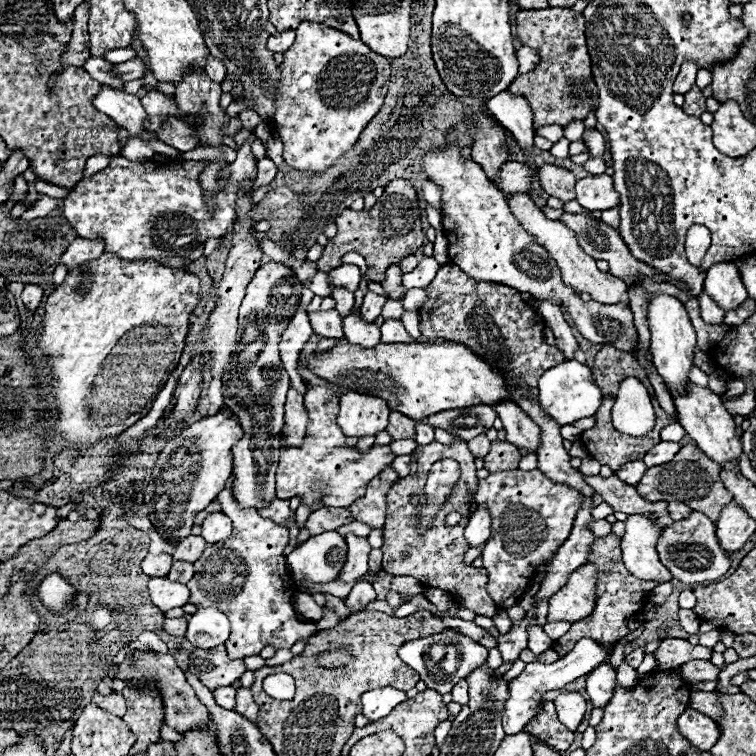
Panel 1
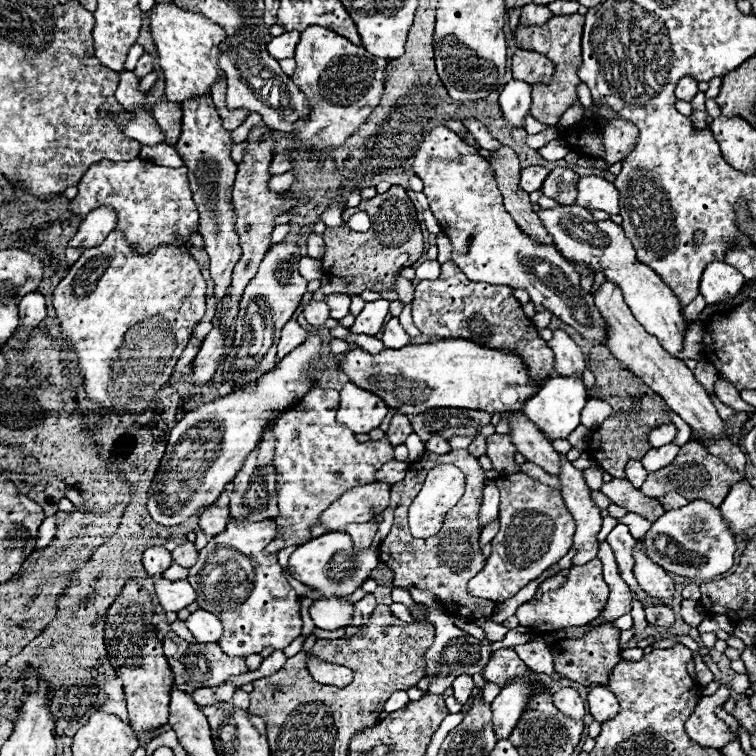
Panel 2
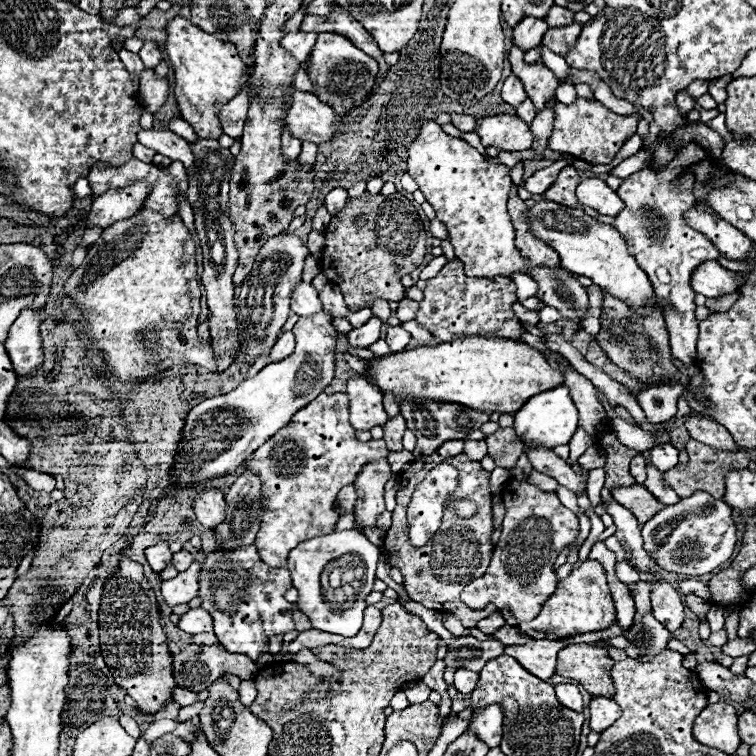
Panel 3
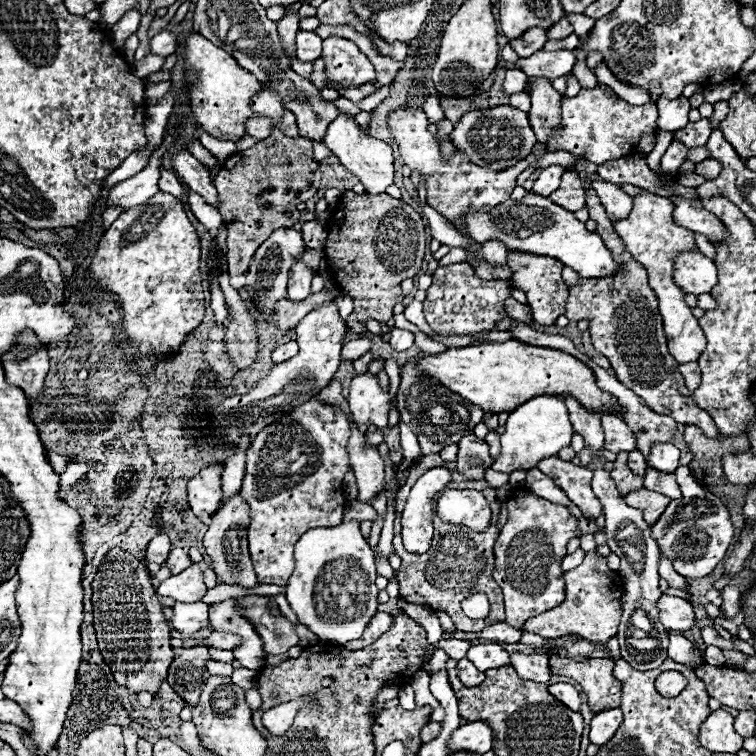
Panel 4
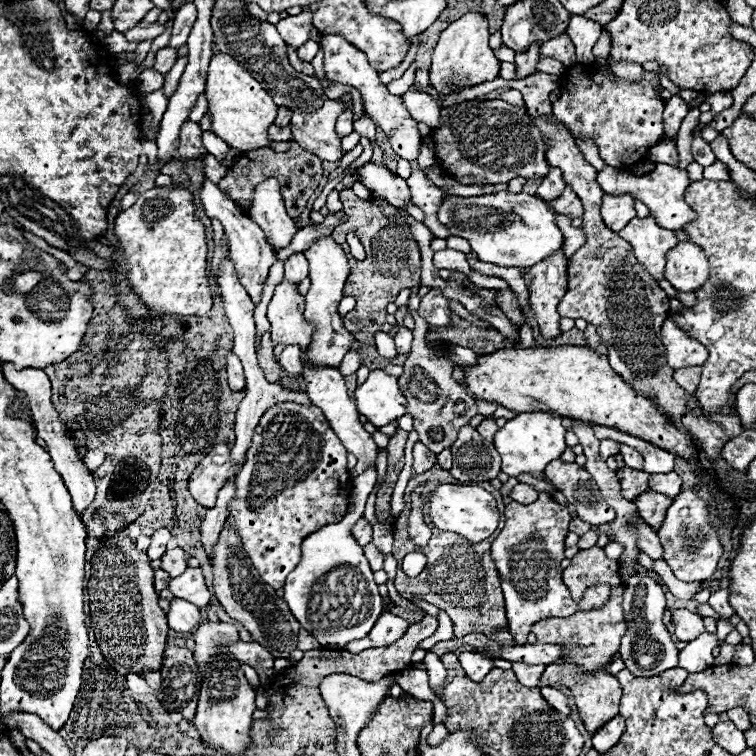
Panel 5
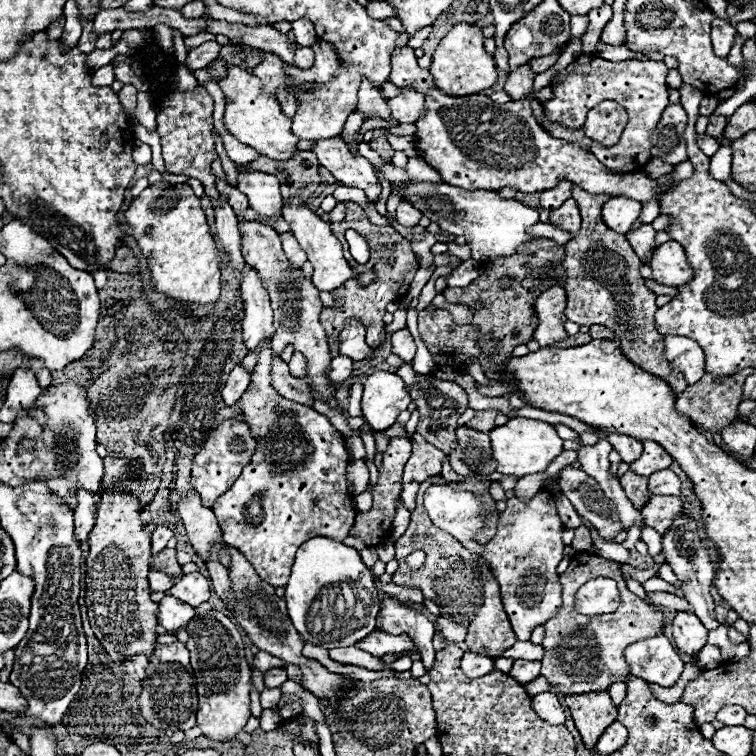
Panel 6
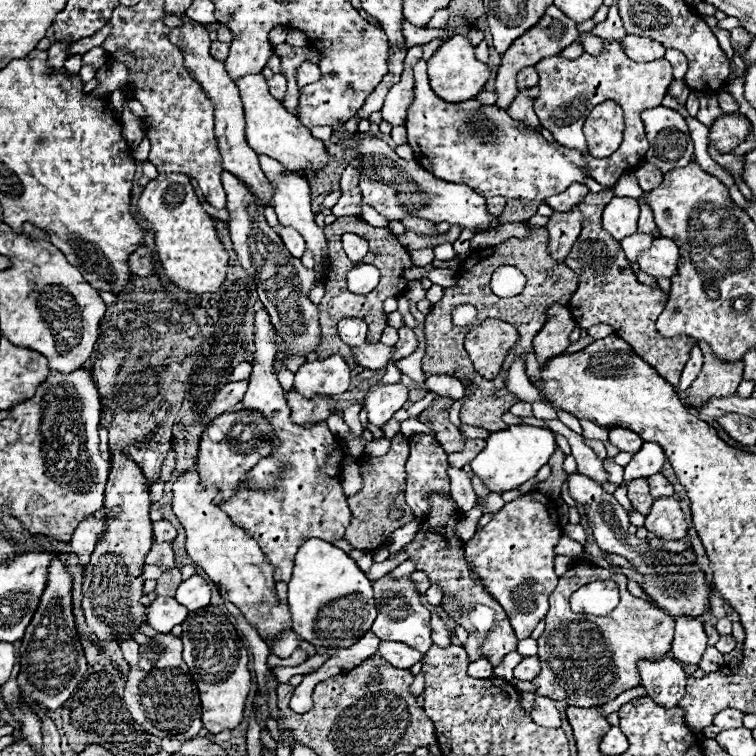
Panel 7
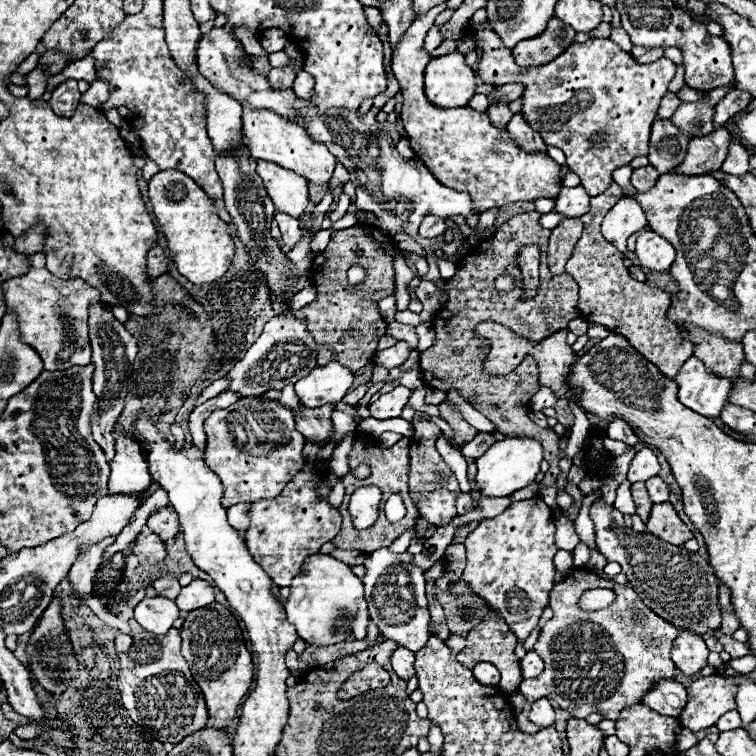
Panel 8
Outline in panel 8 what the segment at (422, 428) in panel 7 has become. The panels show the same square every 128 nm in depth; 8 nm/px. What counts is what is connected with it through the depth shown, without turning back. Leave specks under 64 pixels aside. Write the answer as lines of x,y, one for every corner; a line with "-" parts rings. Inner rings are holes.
440,434
437,445
440,446
440,452
442,452
444,462
450,466
450,470
454,470
454,476
456,476
460,488
466,490
466,492
470,492
470,484
468,484
468,478
466,478
466,460
460,456
458,450
454,450
454,448
446,442
446,436
444,436
444,434

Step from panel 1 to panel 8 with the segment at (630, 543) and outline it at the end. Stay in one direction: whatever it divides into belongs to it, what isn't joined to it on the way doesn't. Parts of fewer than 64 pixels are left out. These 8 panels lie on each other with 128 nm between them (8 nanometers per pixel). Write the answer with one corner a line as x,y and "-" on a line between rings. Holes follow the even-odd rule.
682,630
676,636
674,646
672,646
672,662
684,674
692,676
692,674
700,672
706,666
706,658
708,658
708,648
700,634

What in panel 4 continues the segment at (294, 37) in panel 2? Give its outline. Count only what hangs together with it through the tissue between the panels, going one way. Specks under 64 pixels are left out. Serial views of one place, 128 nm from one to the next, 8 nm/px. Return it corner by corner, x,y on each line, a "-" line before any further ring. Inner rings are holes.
298,30
296,34
296,58
302,62
312,62
320,58
322,38
308,30

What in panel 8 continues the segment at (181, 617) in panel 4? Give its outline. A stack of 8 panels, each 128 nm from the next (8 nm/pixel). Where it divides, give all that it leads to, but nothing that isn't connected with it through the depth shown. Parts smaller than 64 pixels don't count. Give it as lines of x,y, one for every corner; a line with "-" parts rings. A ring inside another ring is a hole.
164,596
144,598
134,608
134,618
144,630
152,634
166,634
172,628
174,620
180,618
180,608
174,604
174,600

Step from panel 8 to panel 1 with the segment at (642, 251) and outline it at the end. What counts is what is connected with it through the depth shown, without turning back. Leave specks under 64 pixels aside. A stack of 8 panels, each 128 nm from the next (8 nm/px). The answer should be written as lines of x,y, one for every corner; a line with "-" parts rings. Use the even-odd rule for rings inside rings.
720,262
710,266
706,272
704,292
708,292
722,310
736,310
748,298
734,262

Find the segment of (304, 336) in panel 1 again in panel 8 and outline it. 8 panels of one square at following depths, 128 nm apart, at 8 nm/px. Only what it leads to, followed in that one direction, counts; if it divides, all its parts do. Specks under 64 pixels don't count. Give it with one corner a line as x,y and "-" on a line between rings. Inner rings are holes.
332,360
302,376
294,388
304,406
322,406
326,402
340,402
348,394
352,380
354,374

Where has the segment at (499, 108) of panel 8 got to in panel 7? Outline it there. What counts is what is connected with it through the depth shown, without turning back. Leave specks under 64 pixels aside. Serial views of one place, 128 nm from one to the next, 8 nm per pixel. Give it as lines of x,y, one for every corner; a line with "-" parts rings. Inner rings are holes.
550,4
546,8
546,14
538,20
538,24
534,24
530,30
526,30
520,38
516,38
512,42
512,46
506,50
506,54
502,56
500,62
500,70
496,76
496,94
498,94
498,102
496,106
502,106
504,110
508,110
510,102
514,100
516,94
516,74
526,68
526,66
534,66
538,64
542,58
546,56
556,56
560,54
566,46
570,46
572,42
576,42
578,38
578,30
576,30
576,22
566,18
566,14
562,14
554,4

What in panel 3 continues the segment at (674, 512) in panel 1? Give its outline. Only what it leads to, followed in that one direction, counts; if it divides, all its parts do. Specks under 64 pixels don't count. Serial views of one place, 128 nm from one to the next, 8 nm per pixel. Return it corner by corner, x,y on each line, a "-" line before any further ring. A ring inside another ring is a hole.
646,464
646,470
648,470
648,478
646,478
644,486
658,498
658,502
662,502
666,506
672,506
674,502
682,500
674,490
670,490
670,486
666,486
662,482
662,472
660,470
654,470
654,466
650,466
650,464

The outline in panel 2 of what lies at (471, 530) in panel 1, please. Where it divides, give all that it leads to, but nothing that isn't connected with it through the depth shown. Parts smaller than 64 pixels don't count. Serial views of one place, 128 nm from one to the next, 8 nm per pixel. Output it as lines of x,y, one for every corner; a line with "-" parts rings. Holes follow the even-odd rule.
488,484
484,488
484,500
482,500
482,506
480,506
480,512
478,512
480,528
486,528
490,522
494,522
498,518
498,502
500,502
498,488

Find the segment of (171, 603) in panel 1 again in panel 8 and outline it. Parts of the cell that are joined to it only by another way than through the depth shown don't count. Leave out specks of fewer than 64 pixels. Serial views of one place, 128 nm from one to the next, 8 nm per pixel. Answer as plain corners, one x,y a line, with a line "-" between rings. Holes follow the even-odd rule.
192,580
188,586
184,586
176,598
178,608
182,612
190,612
202,606
208,606
214,602
214,588
206,580

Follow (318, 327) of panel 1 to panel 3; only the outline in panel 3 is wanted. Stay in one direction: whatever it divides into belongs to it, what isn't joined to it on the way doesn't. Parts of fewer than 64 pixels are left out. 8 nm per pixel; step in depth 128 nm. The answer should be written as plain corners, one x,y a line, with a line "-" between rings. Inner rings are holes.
300,282
298,290
292,294
292,312
298,316
310,316
322,312
322,304
318,300
318,292
312,284

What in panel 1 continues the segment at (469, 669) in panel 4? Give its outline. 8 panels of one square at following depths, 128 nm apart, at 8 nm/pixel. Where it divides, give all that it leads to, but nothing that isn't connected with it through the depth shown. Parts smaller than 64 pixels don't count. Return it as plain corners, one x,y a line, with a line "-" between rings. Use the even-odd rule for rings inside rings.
466,680
458,682
458,686
454,686
450,694
452,694
452,700
454,702
458,702
458,704
464,706
468,702
468,684
466,684

